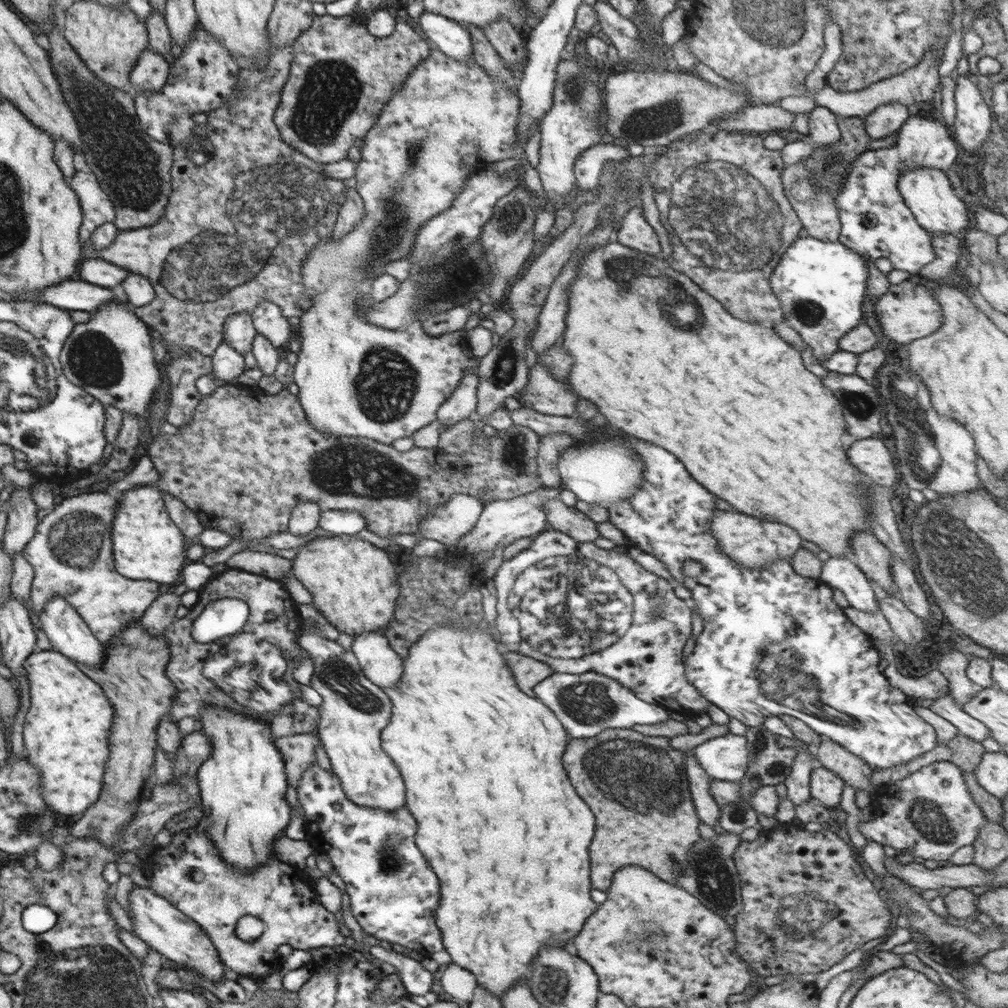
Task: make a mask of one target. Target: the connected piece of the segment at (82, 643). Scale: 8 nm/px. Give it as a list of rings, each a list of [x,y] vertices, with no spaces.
[[[58,596],[48,602],[45,612],[39,617],[39,626],[49,638],[53,650],[72,659],[79,667],[98,668],[102,664],[105,657],[105,646],[93,634],[85,619],[78,614],[74,606],[66,602],[66,598]]]

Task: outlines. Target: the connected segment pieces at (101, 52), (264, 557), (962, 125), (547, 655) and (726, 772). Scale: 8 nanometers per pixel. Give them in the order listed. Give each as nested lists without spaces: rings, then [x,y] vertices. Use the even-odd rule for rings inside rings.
[[[76,1],[72,4],[66,13],[64,36],[98,79],[112,88],[122,89],[128,84],[128,74],[136,68],[141,53],[149,46],[148,27],[136,18],[127,2],[120,9],[97,3]]]
[[[244,549],[233,554],[224,564],[229,569],[250,572],[276,581],[284,575],[291,575],[293,560],[270,553]]]
[[[968,73],[964,76],[959,76],[957,85],[955,86],[955,105],[956,114],[953,124],[953,138],[970,154],[976,154],[976,150],[986,145],[986,138],[992,131],[992,120],[995,117],[992,112],[992,107],[987,105],[983,100],[980,89],[974,85],[970,78],[971,74]]]
[[[548,528],[532,538],[529,548],[516,554],[510,560],[504,560],[498,572],[493,577],[497,590],[497,618],[495,620],[496,628],[500,632],[500,640],[506,651],[518,652],[528,658],[540,660],[552,668],[553,673],[584,674],[595,672],[612,678],[620,682],[626,688],[630,688],[634,694],[647,704],[663,707],[668,711],[676,711],[680,714],[693,715],[696,712],[706,712],[711,703],[700,694],[698,689],[686,680],[682,650],[688,642],[692,630],[692,613],[690,605],[686,600],[680,599],[674,594],[674,588],[667,580],[646,568],[642,568],[636,560],[632,560],[627,554],[619,552],[617,548],[603,549],[593,542],[576,542],[574,538],[563,532]],[[660,608],[662,614],[656,616],[654,610]]]
[[[732,732],[711,738],[694,748],[694,756],[713,779],[736,783],[748,768],[747,738]]]

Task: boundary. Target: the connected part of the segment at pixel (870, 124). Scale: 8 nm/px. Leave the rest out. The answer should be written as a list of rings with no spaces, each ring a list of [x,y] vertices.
[[[892,102],[878,107],[869,115],[864,117],[864,128],[866,134],[873,140],[886,138],[893,132],[899,132],[906,119],[913,113],[913,109],[900,102]]]

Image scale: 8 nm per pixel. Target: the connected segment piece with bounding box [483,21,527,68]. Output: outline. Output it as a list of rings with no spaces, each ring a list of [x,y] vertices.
[[[497,21],[486,26],[483,32],[509,68],[512,68],[516,62],[520,62],[522,58],[526,58],[525,40],[510,24]]]

